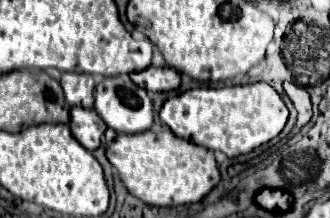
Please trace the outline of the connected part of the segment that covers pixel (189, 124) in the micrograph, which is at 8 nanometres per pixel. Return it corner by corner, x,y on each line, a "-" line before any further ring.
256,82
230,88
196,88
176,94
164,102
160,118
178,138
210,150
220,150
234,158
276,138
288,120
288,108
270,84

